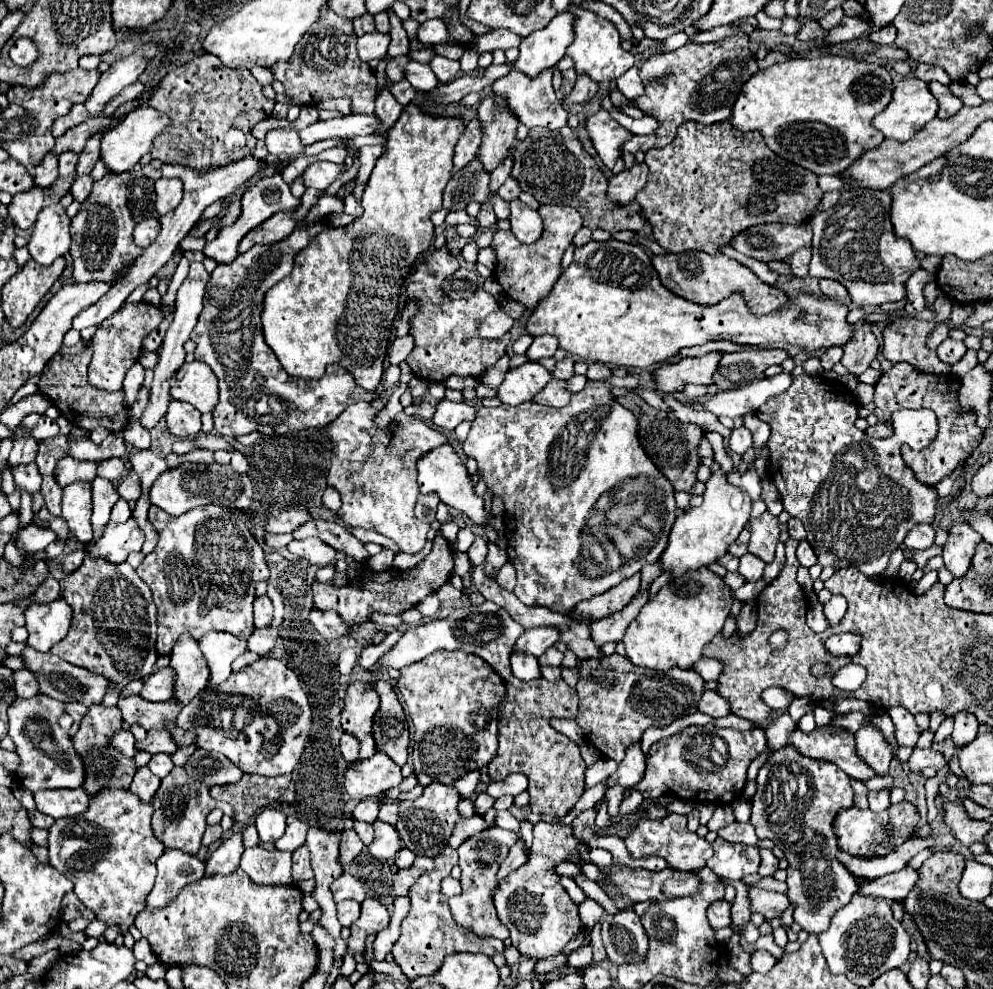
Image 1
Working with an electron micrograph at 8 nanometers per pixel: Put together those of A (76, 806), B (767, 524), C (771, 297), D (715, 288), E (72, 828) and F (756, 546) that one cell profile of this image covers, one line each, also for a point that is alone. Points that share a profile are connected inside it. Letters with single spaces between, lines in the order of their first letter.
A
B F
C D
E

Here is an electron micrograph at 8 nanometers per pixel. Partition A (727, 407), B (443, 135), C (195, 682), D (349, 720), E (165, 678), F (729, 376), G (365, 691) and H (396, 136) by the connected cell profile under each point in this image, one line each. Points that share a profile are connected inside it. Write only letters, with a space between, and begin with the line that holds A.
A
B H
C
D G
E
F

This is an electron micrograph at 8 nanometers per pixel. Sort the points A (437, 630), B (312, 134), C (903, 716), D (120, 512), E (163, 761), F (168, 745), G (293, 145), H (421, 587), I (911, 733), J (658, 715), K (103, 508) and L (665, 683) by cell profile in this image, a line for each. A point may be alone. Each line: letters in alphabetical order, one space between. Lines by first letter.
A
B
C I
D
E
F
G
H
J L
K

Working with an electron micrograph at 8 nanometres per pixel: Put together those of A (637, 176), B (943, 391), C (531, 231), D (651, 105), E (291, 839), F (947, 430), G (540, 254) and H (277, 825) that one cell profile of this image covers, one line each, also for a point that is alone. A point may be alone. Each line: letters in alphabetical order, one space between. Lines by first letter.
A
B F
C
D
E
G
H

